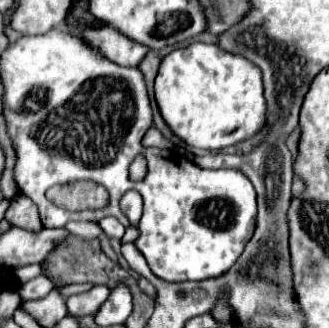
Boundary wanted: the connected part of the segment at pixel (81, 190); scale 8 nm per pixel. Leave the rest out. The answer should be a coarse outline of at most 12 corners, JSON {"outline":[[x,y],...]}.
{"outline":[[95,182],[53,186],[47,198],[65,210],[99,210],[107,190]]}

